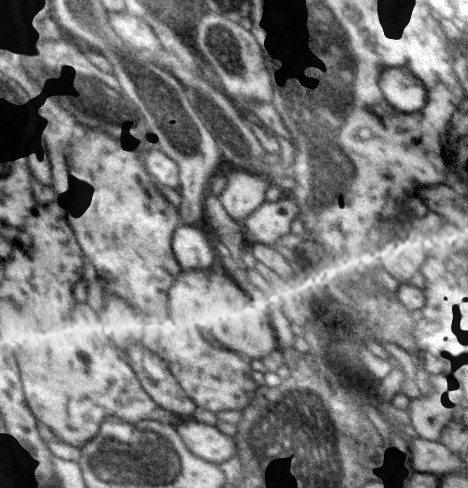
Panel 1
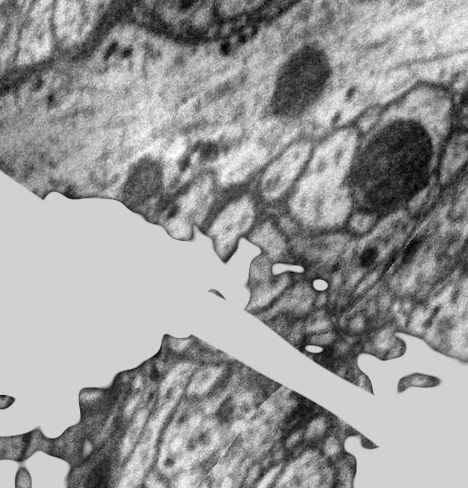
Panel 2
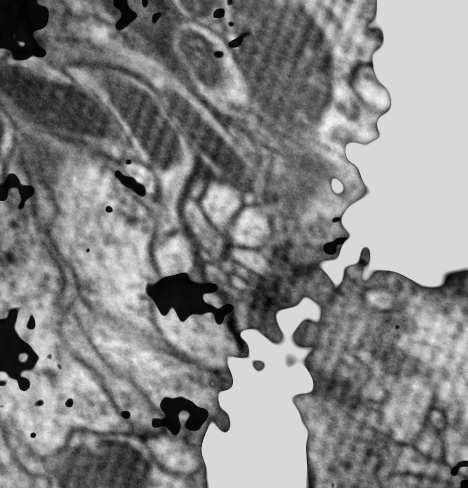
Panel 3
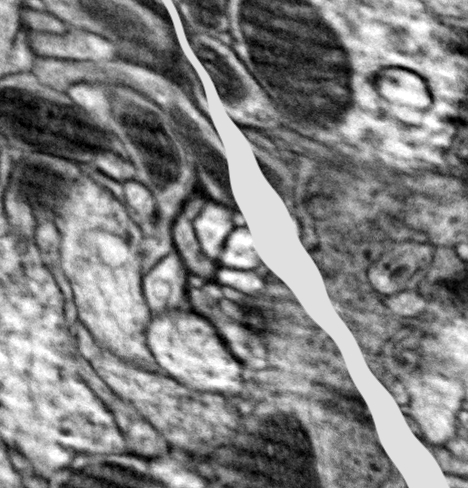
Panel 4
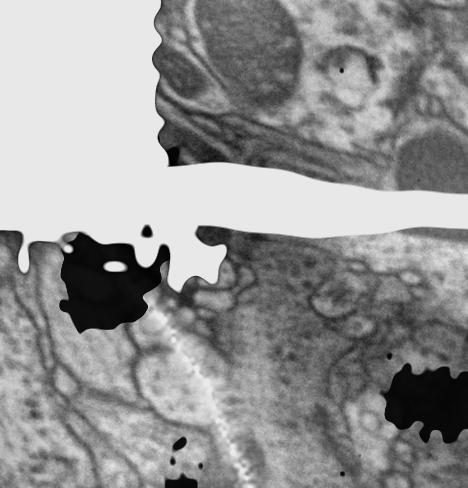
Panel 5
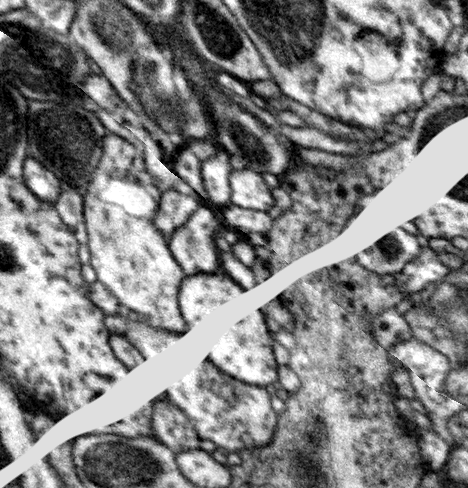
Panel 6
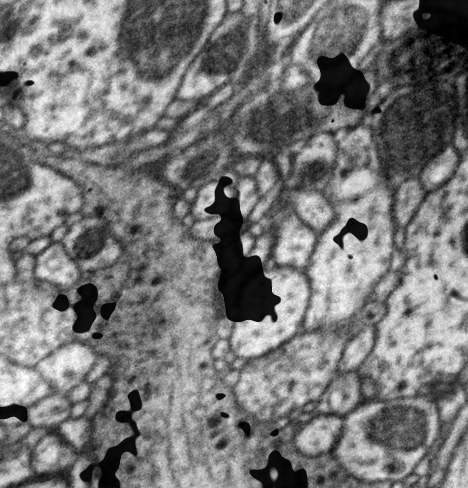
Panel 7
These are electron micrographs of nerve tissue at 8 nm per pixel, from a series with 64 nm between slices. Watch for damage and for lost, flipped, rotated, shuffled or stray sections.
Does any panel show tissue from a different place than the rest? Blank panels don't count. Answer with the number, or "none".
2

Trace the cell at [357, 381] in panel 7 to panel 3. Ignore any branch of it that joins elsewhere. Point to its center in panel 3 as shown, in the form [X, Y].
[128, 400]

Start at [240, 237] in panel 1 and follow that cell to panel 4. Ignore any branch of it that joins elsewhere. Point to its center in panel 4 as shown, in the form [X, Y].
[194, 259]

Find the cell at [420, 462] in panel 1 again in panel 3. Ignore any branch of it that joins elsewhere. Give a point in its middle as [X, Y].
[408, 460]

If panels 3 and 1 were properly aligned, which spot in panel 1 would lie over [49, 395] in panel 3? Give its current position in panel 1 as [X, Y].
[82, 380]

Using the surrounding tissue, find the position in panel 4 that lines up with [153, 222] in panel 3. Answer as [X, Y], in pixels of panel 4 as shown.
[145, 245]

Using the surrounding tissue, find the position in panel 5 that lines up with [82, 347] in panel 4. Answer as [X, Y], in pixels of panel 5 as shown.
[58, 382]

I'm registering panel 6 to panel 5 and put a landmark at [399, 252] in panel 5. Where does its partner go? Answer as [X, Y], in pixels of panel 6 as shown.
[450, 217]

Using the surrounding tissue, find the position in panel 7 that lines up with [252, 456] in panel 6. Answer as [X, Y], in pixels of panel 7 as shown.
[265, 420]

